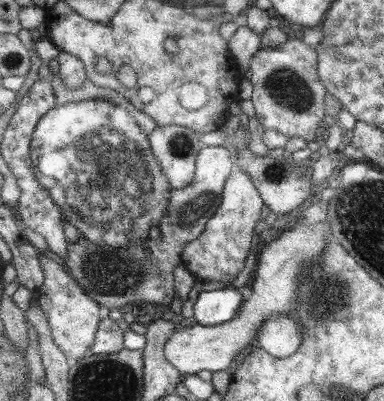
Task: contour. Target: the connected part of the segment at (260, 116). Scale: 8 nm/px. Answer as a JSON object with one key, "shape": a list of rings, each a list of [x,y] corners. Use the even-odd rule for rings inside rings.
{"shape":[[[289,39],[283,45],[277,47],[261,47],[256,55],[251,59],[250,69],[247,72],[247,78],[253,85],[251,101],[253,102],[256,118],[264,125],[265,129],[275,129],[283,133],[288,139],[299,137],[305,142],[315,141],[319,123],[325,117],[325,103],[323,97],[328,88],[323,87],[324,82],[320,80],[319,75],[319,57],[316,47],[306,45],[303,41]]]}

